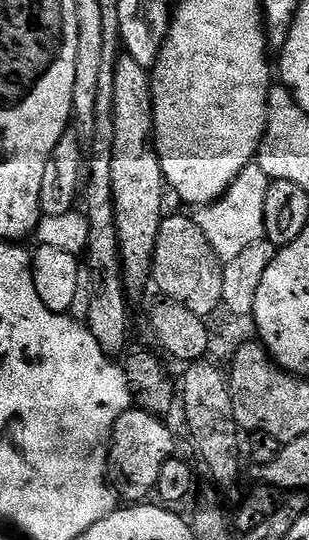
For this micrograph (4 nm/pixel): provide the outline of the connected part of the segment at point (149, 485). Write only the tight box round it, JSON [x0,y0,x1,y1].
[107,409,176,505]

